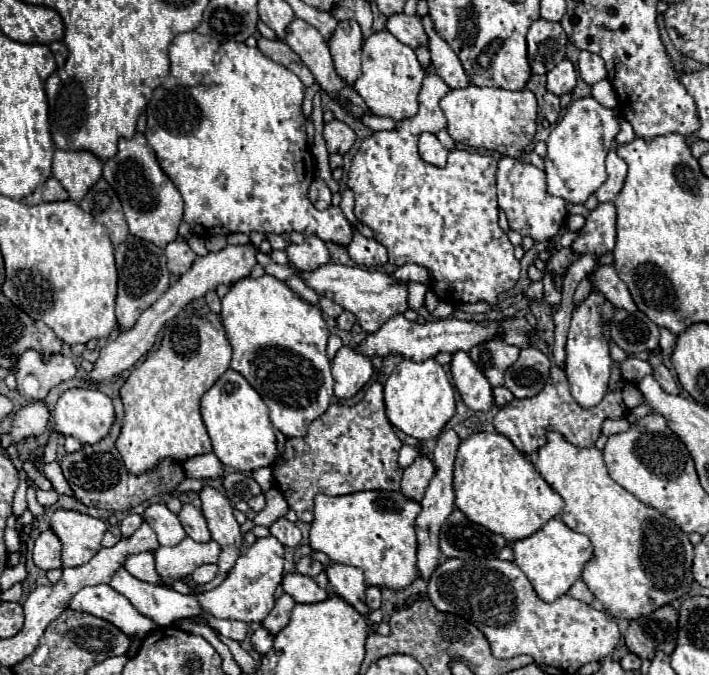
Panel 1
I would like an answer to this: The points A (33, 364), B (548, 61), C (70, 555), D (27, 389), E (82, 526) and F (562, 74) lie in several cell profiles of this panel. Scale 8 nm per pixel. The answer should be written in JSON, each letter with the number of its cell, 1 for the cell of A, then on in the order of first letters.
{"A":1,"B":2,"C":3,"D":1,"E":3,"F":4}

